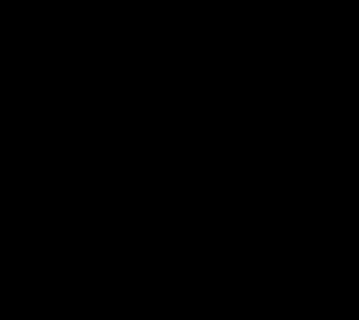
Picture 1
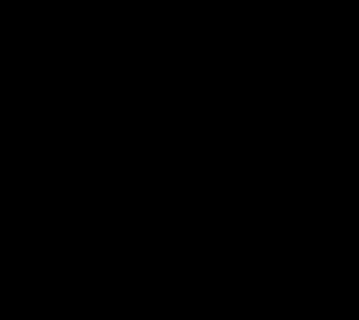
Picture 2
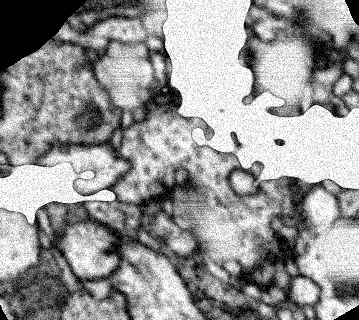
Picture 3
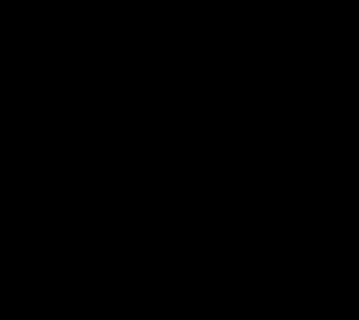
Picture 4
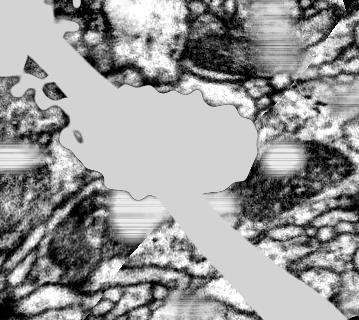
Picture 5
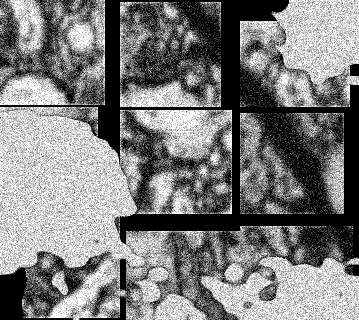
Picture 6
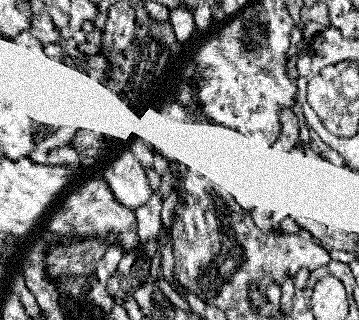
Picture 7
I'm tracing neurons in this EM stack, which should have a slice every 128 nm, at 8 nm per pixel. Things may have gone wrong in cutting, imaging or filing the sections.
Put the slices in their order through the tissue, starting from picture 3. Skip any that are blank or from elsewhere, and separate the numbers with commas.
3, 6, 7, 5

